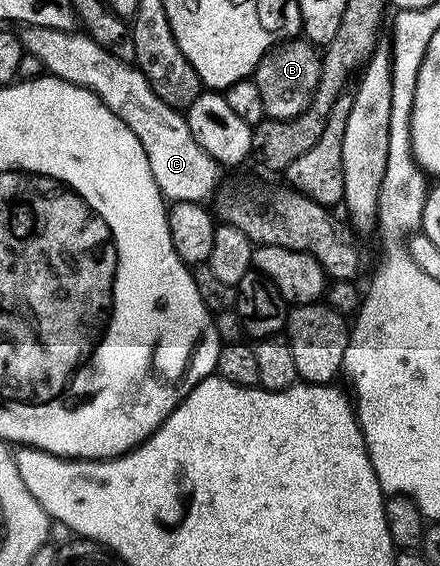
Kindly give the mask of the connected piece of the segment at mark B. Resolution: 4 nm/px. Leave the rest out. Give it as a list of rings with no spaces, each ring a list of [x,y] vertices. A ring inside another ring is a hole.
[[[289,39],[273,45],[268,50],[268,54],[258,63],[254,74],[254,80],[261,91],[265,118],[285,121],[306,111],[318,87],[321,60],[317,46],[307,39]]]

